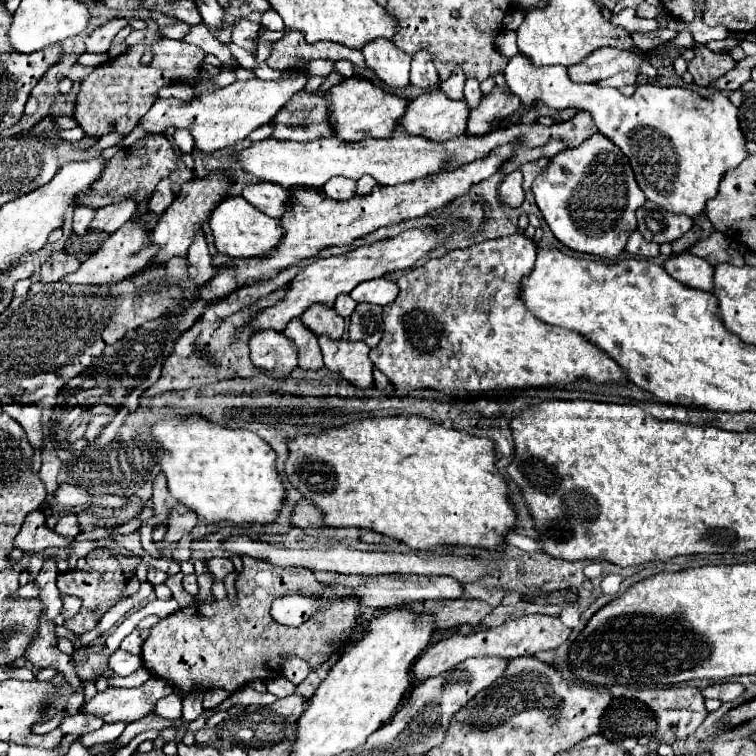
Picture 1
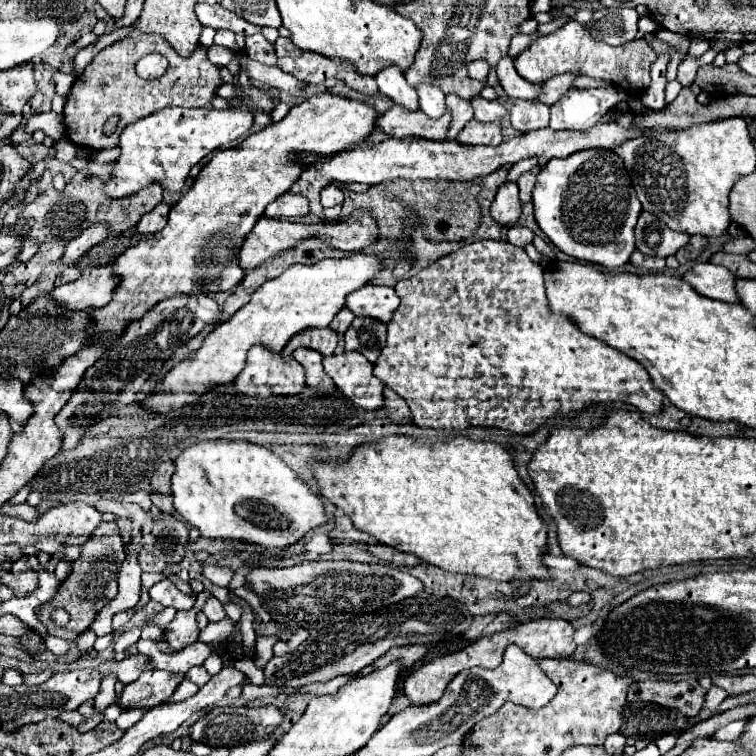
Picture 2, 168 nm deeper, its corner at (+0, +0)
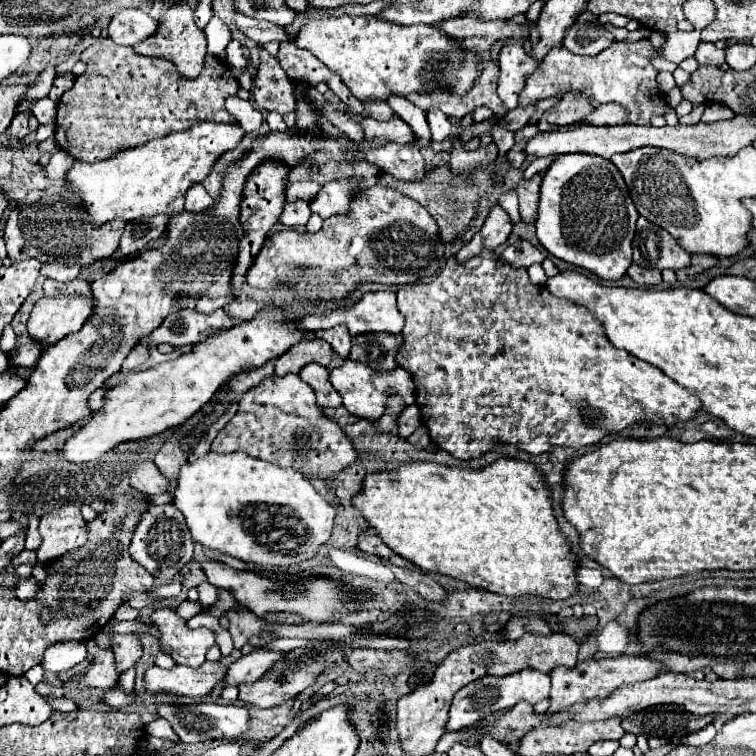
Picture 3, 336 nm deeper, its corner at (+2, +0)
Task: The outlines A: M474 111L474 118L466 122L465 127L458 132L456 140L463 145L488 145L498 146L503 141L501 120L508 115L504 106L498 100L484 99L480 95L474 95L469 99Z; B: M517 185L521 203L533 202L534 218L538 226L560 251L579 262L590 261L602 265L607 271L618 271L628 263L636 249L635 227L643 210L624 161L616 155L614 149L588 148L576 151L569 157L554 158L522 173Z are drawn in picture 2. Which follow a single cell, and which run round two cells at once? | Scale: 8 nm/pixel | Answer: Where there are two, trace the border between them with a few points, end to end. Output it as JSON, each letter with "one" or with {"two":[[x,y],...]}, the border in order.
{"A":{"two":[[473,118],[482,122],[499,121]]},"B":{"two":[[541,165],[532,189],[531,201]]}}

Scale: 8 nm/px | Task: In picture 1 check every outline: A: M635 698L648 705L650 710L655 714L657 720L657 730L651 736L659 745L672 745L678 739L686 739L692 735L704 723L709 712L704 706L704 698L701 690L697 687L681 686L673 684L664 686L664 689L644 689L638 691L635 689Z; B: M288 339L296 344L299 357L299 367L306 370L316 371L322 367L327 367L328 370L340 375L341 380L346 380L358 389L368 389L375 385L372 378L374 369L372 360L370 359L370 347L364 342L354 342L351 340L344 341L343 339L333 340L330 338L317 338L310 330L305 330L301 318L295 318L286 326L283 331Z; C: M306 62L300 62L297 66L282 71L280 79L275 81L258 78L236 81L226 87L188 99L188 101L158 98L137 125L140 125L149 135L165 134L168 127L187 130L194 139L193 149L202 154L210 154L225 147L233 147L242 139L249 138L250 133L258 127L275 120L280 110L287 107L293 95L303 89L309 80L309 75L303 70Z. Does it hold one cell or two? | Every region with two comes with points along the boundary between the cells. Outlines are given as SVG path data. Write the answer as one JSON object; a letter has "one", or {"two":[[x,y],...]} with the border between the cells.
{"A":"one","B":{"two":[[319,338],[318,346],[322,362],[325,366]]},"C":"one"}

